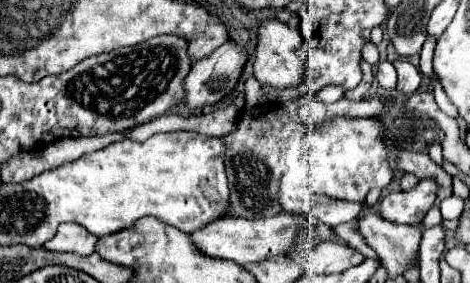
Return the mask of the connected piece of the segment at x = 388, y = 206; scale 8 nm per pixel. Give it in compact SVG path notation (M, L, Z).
M421 179L409 191L391 193L379 203L381 217L387 221L405 223L405 225L421 223L427 211L433 207L433 201L437 199L439 189L441 185L437 181Z

